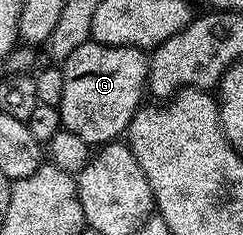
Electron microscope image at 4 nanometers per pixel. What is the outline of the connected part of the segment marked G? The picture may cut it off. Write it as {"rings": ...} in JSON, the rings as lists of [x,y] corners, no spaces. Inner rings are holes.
{"rings":[[[85,41],[61,66],[64,75],[64,95],[60,99],[58,113],[62,117],[62,128],[80,135],[91,147],[101,147],[127,132],[130,120],[134,118],[143,104],[142,93],[147,92],[150,76],[150,62],[143,50],[134,45],[97,45],[94,41]]]}

